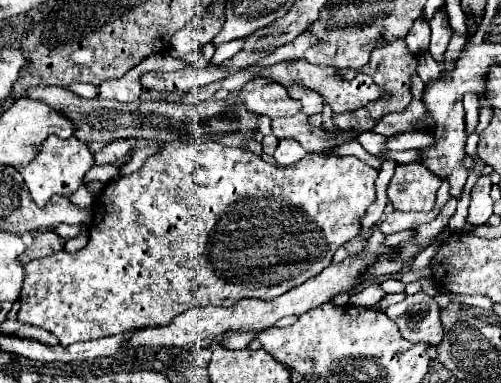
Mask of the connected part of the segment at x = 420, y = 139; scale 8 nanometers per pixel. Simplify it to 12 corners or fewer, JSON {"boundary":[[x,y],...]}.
{"boundary":[[407,132],[391,137],[390,151],[422,150],[434,144],[432,132]]}

